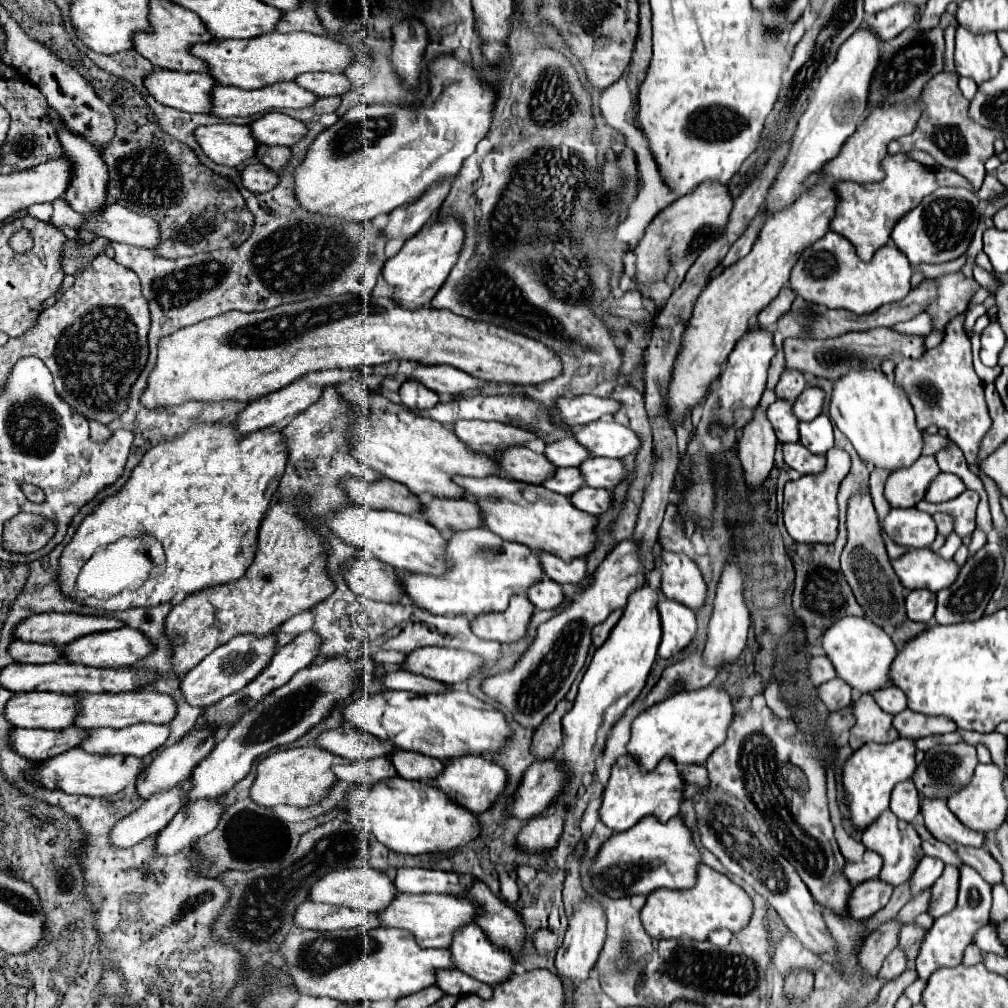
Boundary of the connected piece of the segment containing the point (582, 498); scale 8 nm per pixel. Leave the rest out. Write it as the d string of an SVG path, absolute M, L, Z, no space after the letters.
M579 488L571 496L571 504L583 512L589 512L593 516L599 516L611 508L613 492L611 490L597 490L597 488Z

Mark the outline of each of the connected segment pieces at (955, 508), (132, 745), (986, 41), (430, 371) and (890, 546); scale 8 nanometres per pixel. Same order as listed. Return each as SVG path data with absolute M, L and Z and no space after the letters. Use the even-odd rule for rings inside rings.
M965 490L961 496L949 500L949 502L943 502L943 504L929 504L925 500L921 500L917 504L919 510L925 510L929 514L935 514L935 512L945 512L953 518L953 528L955 532L963 538L967 534L971 534L975 530L975 510L977 510L977 504L979 504L979 494L973 492L973 490Z
M135 724L121 730L97 728L89 730L87 740L83 740L79 748L91 754L133 754L145 758L161 748L167 742L169 734L171 728L167 724Z
M957 28L957 48L955 48L955 66L959 76L967 76L977 84L997 76L1001 60L1005 58L997 36L973 36L965 28Z
M417 364L411 378L421 380L427 388L441 394L463 394L481 384L477 378L453 366L419 366Z
M883 534L883 540L885 540L887 554L889 554L889 558L891 558L891 560L895 560L895 558L899 558L899 556L903 556L903 554L907 552L907 548L905 548L905 546L899 546L899 544L895 544L893 540L889 540L889 536L887 536L887 534Z

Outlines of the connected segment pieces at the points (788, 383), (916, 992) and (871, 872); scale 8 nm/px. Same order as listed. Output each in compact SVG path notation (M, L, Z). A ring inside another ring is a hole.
M785 368L785 372L781 374L781 380L775 386L775 394L777 394L777 398L793 402L805 390L805 386L807 386L807 380L805 380L803 372L797 372L793 368Z
M915 980L915 984L905 990L905 996L907 996L913 1004L917 1004L917 1002L921 1000L921 992L923 992L923 990L925 990L925 982L923 982L923 980Z
M867 850L861 862L845 866L845 876L849 878L849 882L859 882L861 884L865 880L877 878L881 868L883 868L883 858L877 852Z

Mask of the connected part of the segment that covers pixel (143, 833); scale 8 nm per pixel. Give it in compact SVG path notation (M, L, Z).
M181 784L159 792L157 796L151 796L133 814L119 820L119 824L111 830L111 844L129 848L139 844L147 836L155 836L183 808L183 800L185 792L181 790Z

